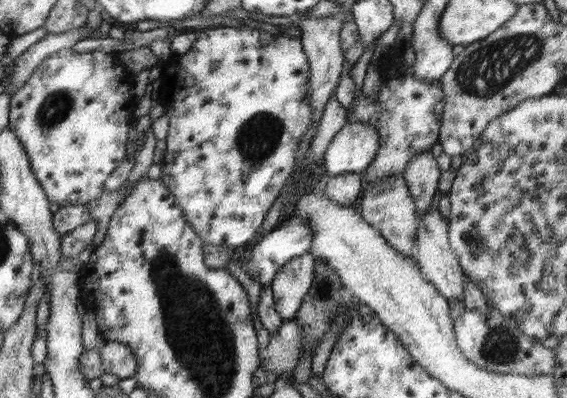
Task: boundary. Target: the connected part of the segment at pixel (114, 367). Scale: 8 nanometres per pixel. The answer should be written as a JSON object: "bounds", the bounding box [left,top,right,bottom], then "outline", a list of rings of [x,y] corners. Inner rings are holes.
{"bounds":[99,342,137,379],"outline":[[[106,342],[99,349],[104,373],[117,375],[119,379],[134,377],[137,373],[136,354],[131,347],[119,342]]]}

